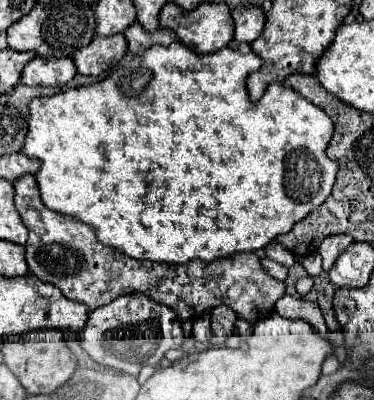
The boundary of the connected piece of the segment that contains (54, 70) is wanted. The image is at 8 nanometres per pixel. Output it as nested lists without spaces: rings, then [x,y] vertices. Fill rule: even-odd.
[[[35,57],[25,65],[21,73],[21,83],[57,87],[69,83],[75,77],[75,73],[77,73],[75,63],[69,57],[61,57],[61,59]]]

